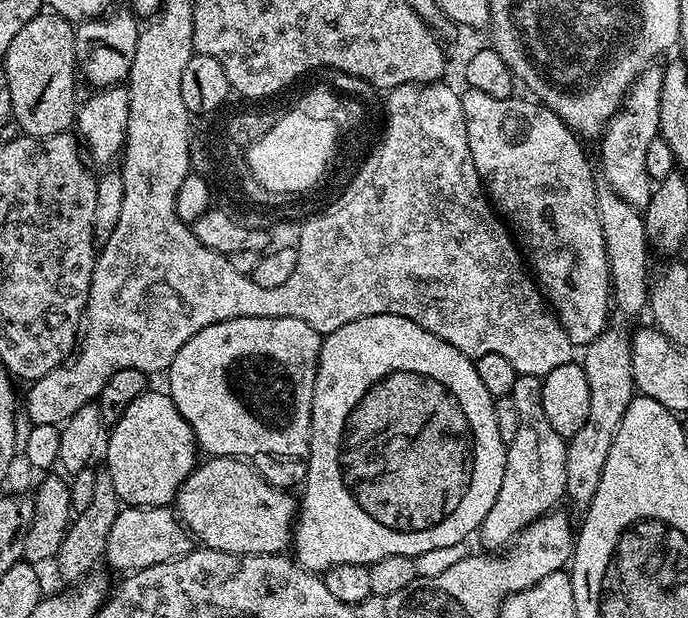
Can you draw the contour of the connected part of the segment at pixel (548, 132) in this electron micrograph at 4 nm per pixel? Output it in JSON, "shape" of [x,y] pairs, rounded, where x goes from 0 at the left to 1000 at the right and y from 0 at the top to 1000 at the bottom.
{"shape":[[[676,141],[669,149],[672,184],[677,191],[677,223],[683,223],[683,256],[689,256],[689,269],[695,275],[698,293],[703,298],[709,322],[724,338],[725,348],[741,364],[743,374],[747,377],[783,464],[788,468],[802,503],[814,518],[814,524],[823,534],[828,553],[833,560],[852,560],[858,553],[863,553],[863,547],[869,547],[869,540],[875,540],[884,529],[887,523],[884,505],[887,511],[887,487],[890,482],[890,451],[887,450],[884,419],[881,417],[881,392],[875,385],[875,366],[869,359],[869,340],[866,338],[869,291],[868,286],[860,286],[860,272],[855,267],[855,256],[849,249],[847,236],[843,235],[847,231],[840,225],[837,215],[823,204],[823,197],[817,197],[817,191],[811,191],[811,184],[805,184],[791,168],[781,165],[778,160],[750,160],[712,159],[712,152],[701,152],[701,146],[689,146],[682,141]]]}

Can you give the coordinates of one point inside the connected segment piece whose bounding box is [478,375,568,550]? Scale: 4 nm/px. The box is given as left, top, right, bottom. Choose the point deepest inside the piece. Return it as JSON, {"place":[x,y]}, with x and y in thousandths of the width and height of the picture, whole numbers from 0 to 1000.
{"place":[775,780]}

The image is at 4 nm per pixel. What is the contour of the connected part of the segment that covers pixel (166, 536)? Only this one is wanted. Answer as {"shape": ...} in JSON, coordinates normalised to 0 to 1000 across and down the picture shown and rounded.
{"shape":[[[176,820],[166,851],[160,851],[160,871],[154,877],[151,906],[174,929],[190,929],[201,919],[230,916],[235,909],[257,906],[262,900],[281,892],[282,869],[267,853],[267,843],[249,820],[201,822]]]}

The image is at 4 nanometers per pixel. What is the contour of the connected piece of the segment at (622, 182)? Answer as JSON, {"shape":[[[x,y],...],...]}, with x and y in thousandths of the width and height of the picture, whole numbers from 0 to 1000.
{"shape":[[[959,107],[940,110],[920,133],[907,170],[895,180],[895,189],[878,206],[878,218],[871,222],[872,272],[878,277],[876,296],[890,303],[892,314],[913,327],[922,337],[936,338],[948,319],[951,294],[939,282],[939,249],[945,230],[959,217],[959,159],[962,155],[962,126],[965,112]]]}

